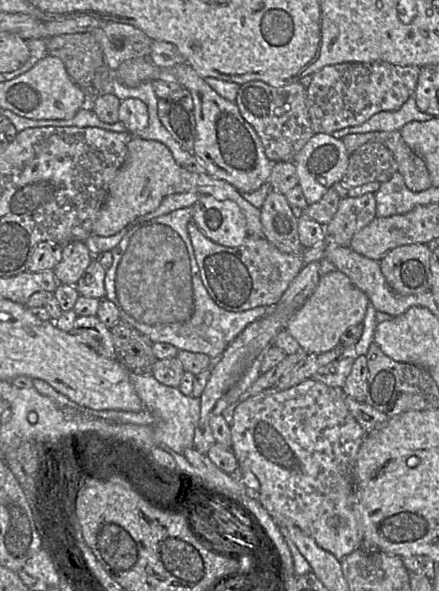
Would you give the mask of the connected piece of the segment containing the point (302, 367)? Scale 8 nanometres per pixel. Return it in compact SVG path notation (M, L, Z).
M339 345L327 352L308 354L304 360L296 364L290 372L283 376L273 388L287 390L311 379L319 369L339 359L341 353L342 346Z

